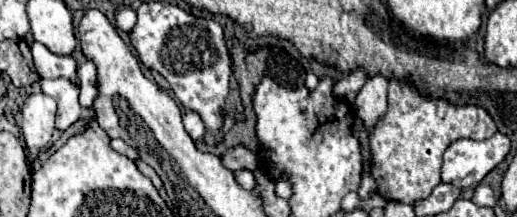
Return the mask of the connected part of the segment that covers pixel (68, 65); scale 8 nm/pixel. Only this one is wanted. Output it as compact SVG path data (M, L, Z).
M32 43L30 45L32 57L34 57L34 65L40 77L48 77L48 79L70 79L74 85L80 85L78 75L76 75L76 61L70 55L54 55L52 51L48 51L42 43Z

